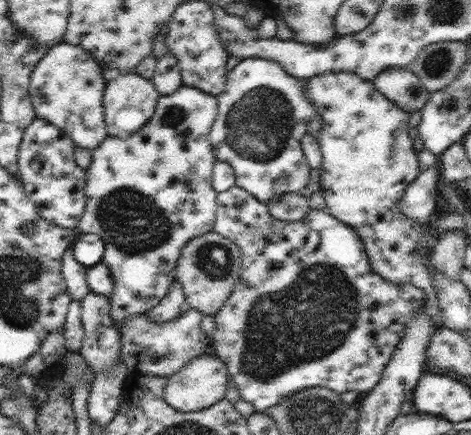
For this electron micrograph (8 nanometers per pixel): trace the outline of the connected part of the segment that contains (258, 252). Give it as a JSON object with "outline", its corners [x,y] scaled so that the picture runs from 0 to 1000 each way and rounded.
{"outline":[[[493,428],[478,441],[463,441],[459,455],[461,478],[452,531],[463,533],[473,547],[484,547],[503,559],[514,579],[514,609],[507,623],[507,644],[480,697],[459,717],[456,759],[446,768],[446,800],[480,839],[490,883],[505,897],[512,917],[533,924],[544,947],[567,949],[575,936],[609,920],[626,901],[648,892],[692,890],[720,908],[730,901],[754,899],[766,910],[788,899],[813,867],[822,832],[856,777],[864,743],[879,722],[896,713],[907,694],[907,676],[896,662],[879,653],[843,653],[826,648],[790,623],[781,584],[775,579],[773,556],[764,543],[730,510],[703,497],[692,483],[662,478],[658,490],[635,510],[609,510],[584,501],[565,469],[554,469],[541,451],[510,428]]]}

